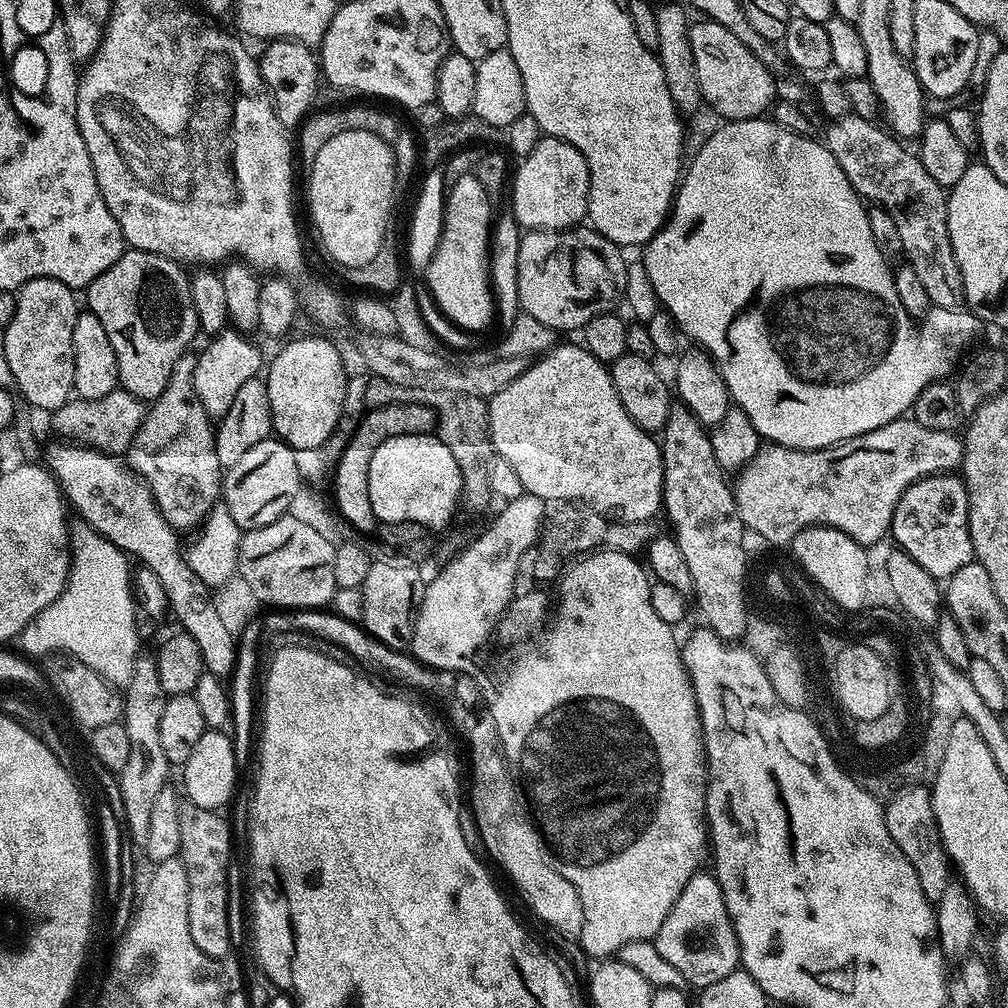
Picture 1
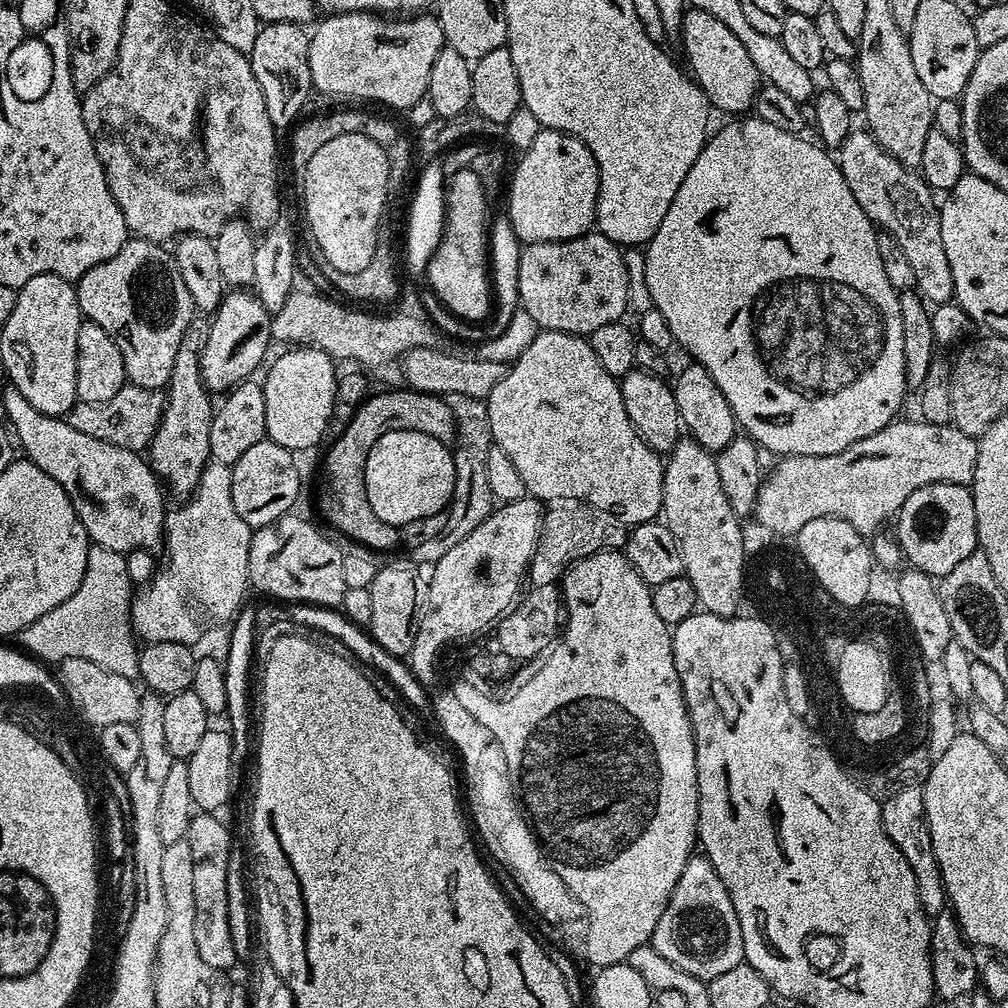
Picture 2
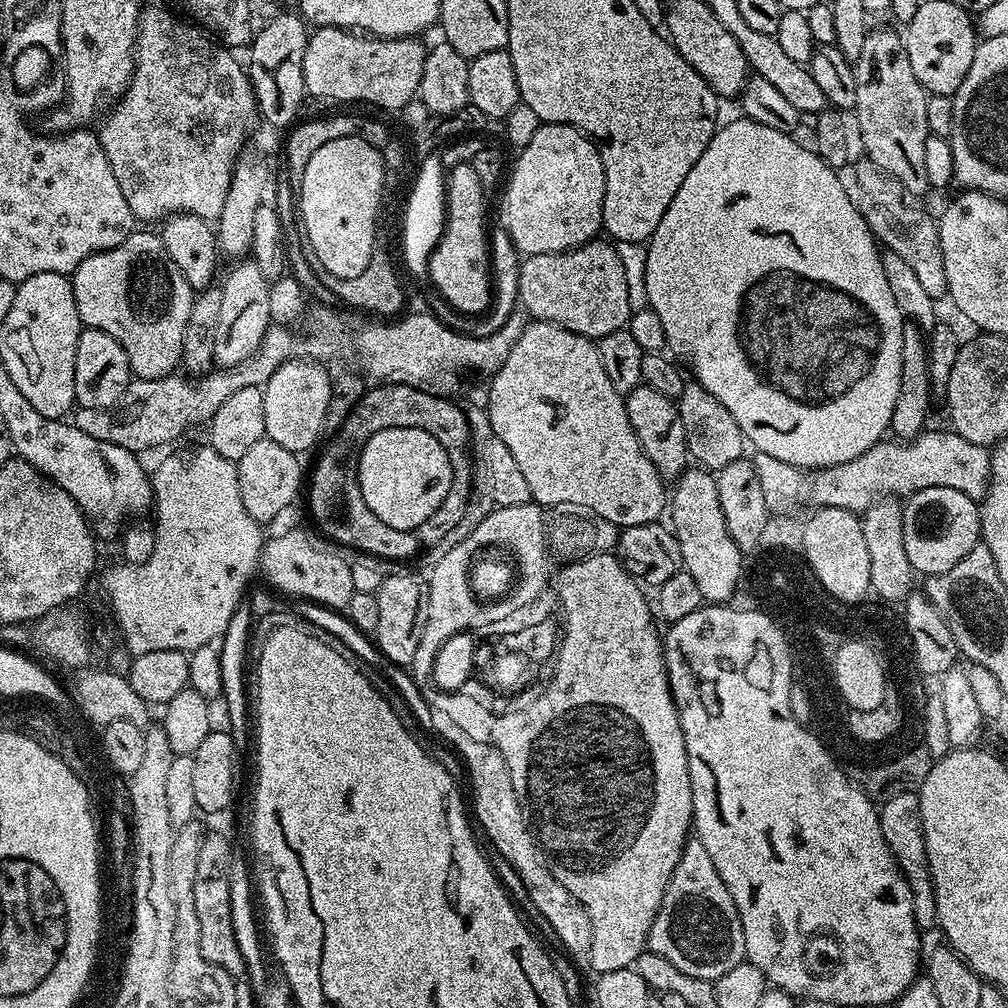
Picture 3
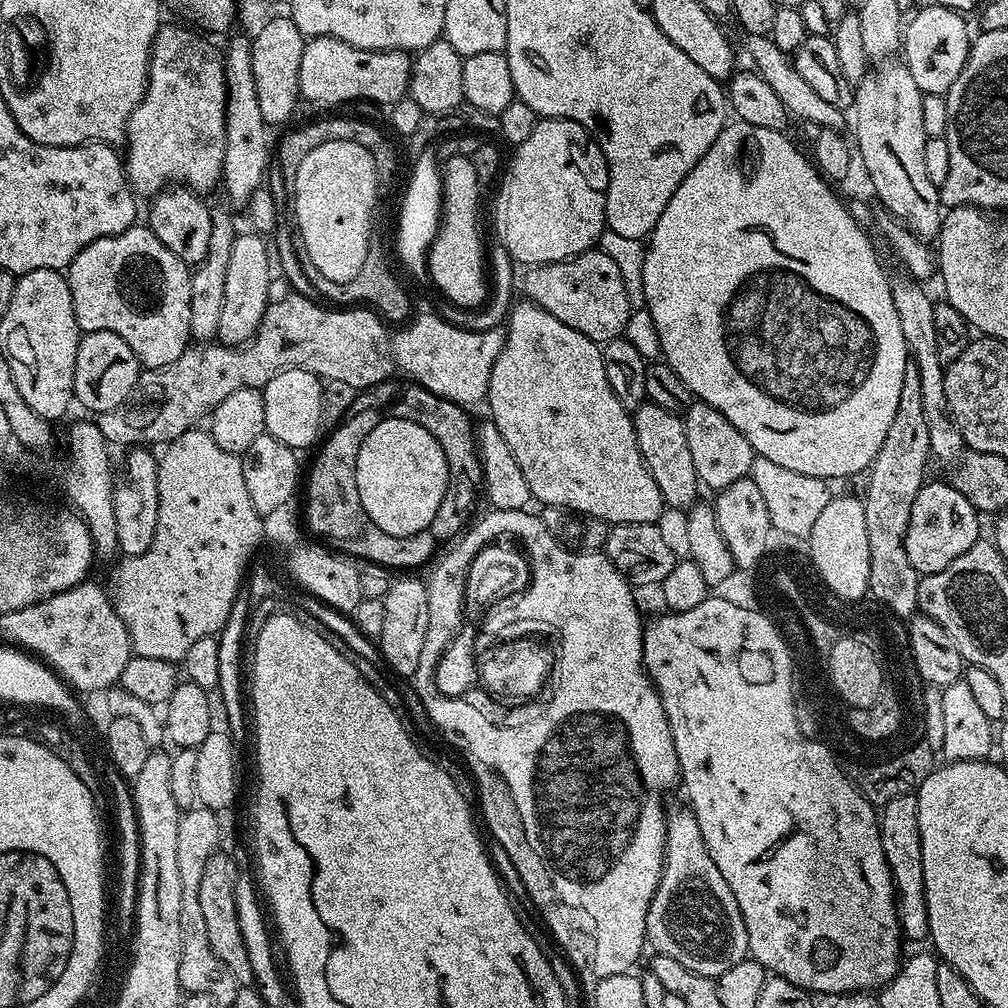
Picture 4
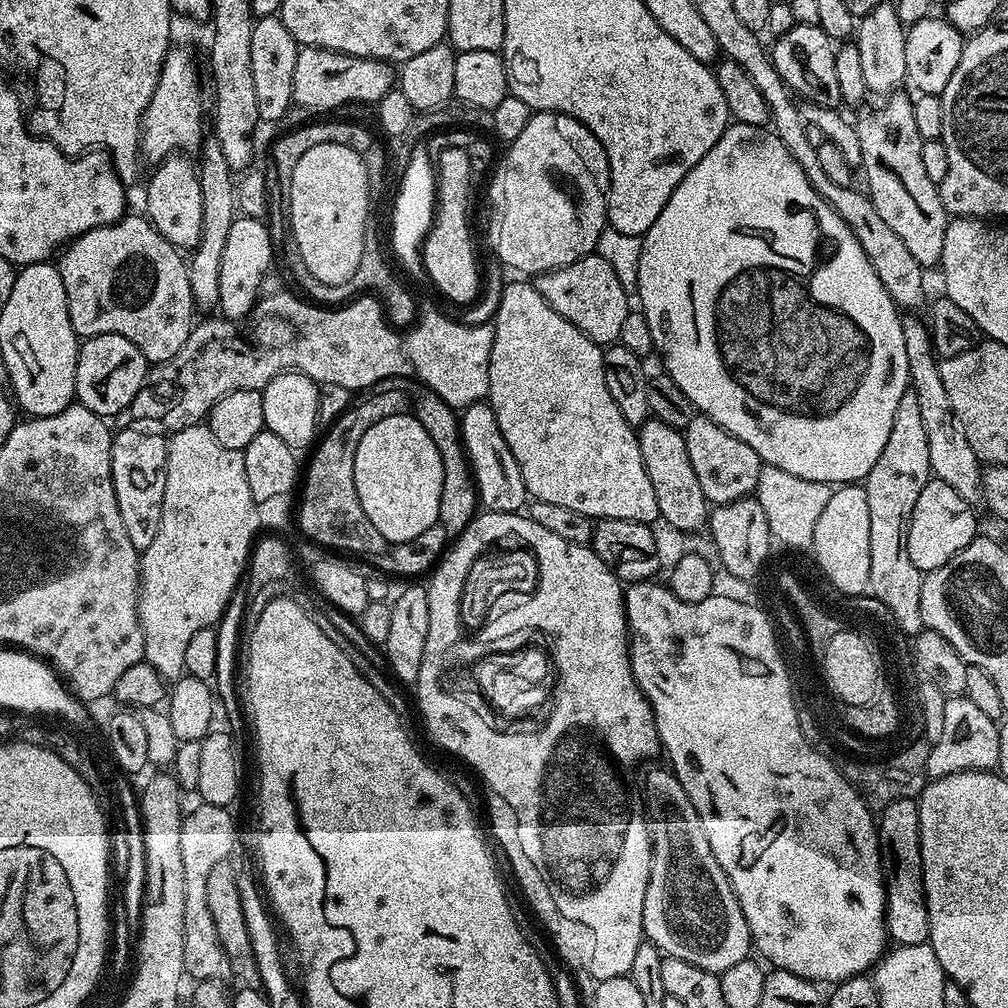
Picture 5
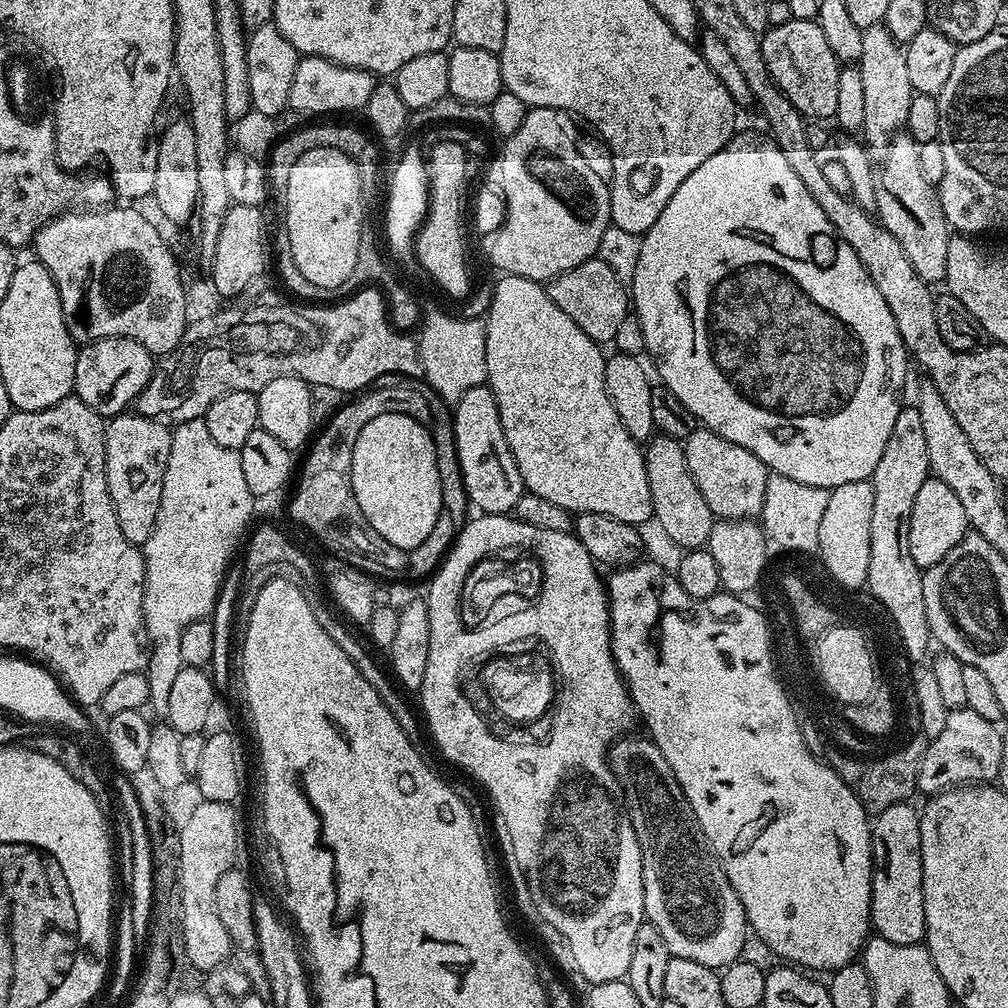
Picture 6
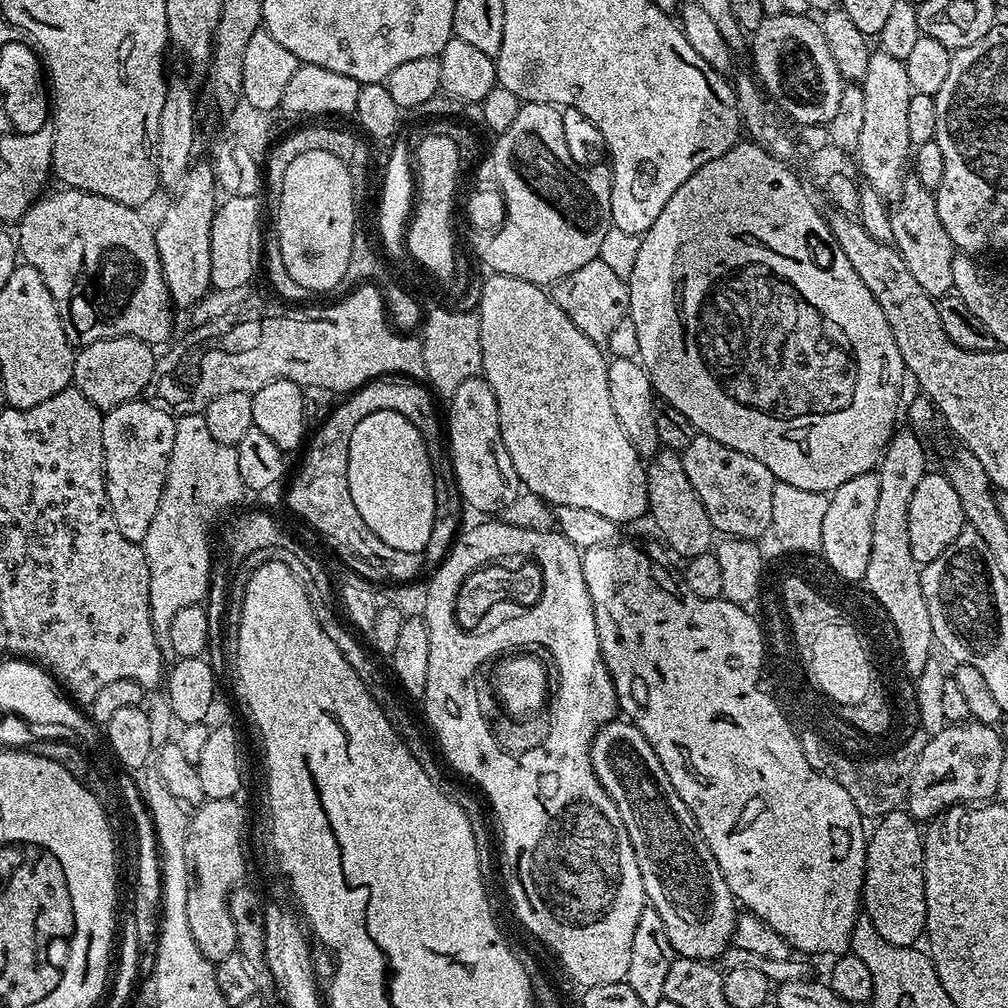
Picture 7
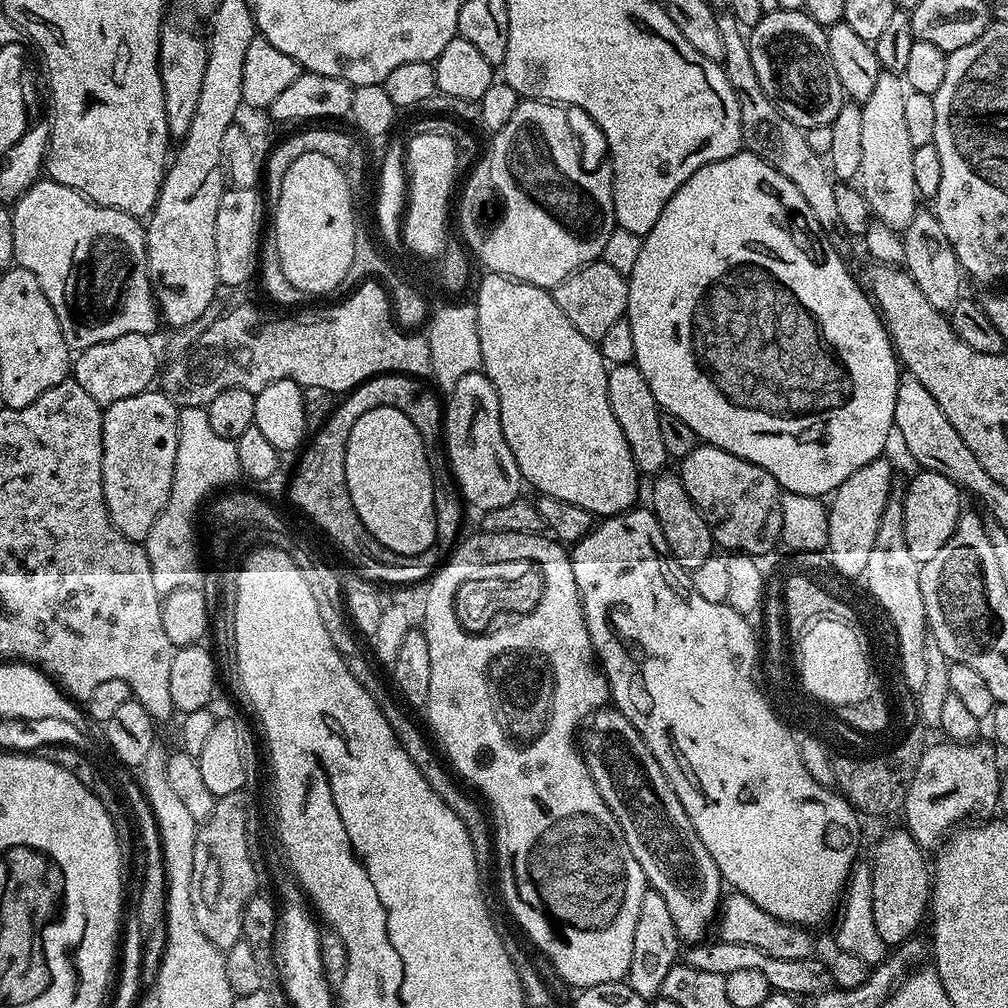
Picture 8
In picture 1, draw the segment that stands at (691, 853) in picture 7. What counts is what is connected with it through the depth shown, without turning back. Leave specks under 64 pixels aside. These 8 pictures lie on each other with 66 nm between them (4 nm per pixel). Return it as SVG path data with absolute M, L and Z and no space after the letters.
M700 870L686 882L682 894L678 894L674 906L670 906L670 914L666 914L666 922L662 922L654 943L658 954L662 954L662 958L666 958L666 962L670 962L670 966L696 990L726 978L726 974L741 967L736 927L732 925L715 875L708 873L707 876Z

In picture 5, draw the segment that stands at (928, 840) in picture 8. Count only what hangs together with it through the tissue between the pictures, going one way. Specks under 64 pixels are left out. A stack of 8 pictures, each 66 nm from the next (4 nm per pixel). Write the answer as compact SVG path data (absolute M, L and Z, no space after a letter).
M966 695L950 696L946 699L946 711L942 718L942 738L938 738L928 749L929 777L949 776L959 772L986 772L996 768L998 762L997 721L978 710Z

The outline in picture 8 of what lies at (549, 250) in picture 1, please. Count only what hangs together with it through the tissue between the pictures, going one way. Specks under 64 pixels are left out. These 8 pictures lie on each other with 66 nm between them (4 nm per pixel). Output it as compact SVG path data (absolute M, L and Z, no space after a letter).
M601 258L592 264L582 266L574 274L570 274L556 288L551 289L554 302L566 318L570 318L570 326L578 330L590 341L599 342L602 334L614 326L614 322L625 319L628 310L628 281L614 266L606 266Z

